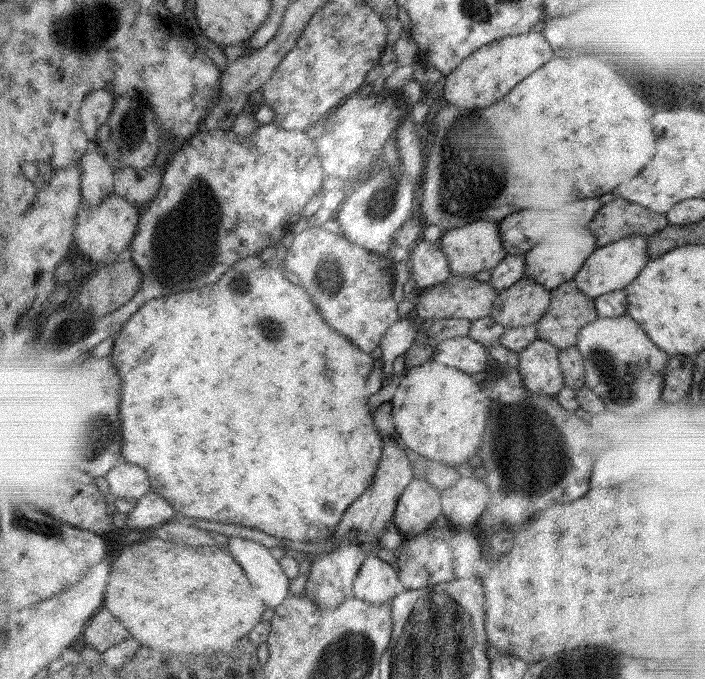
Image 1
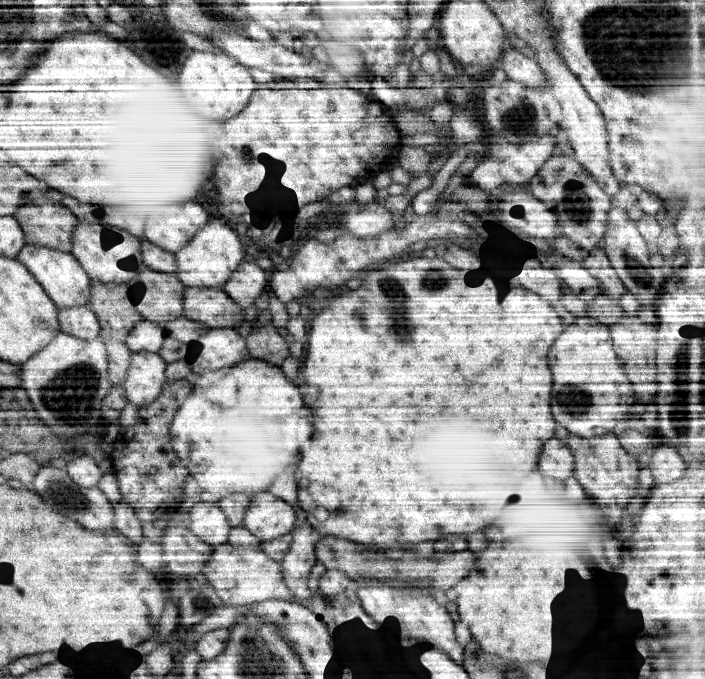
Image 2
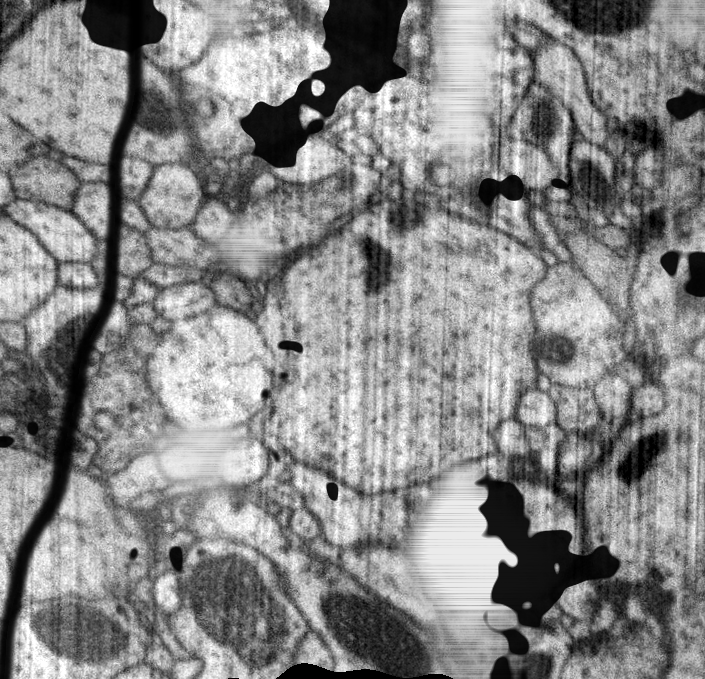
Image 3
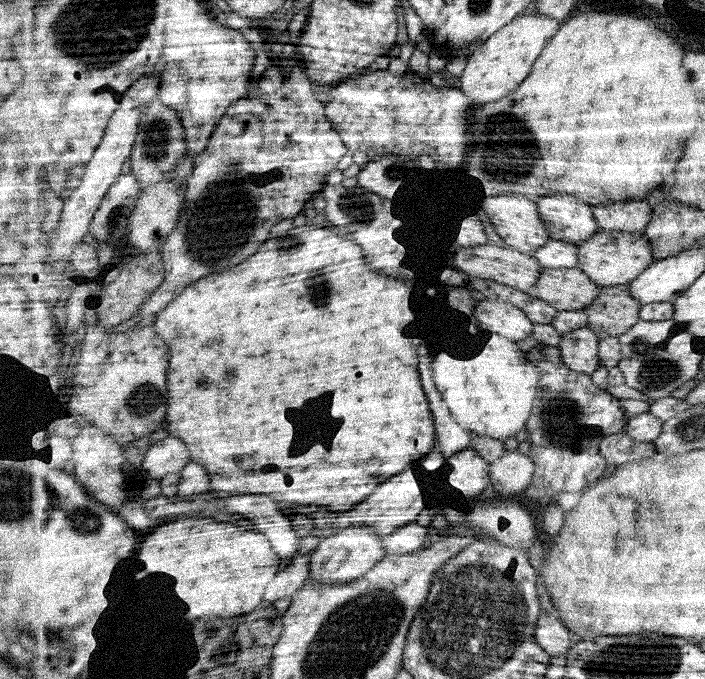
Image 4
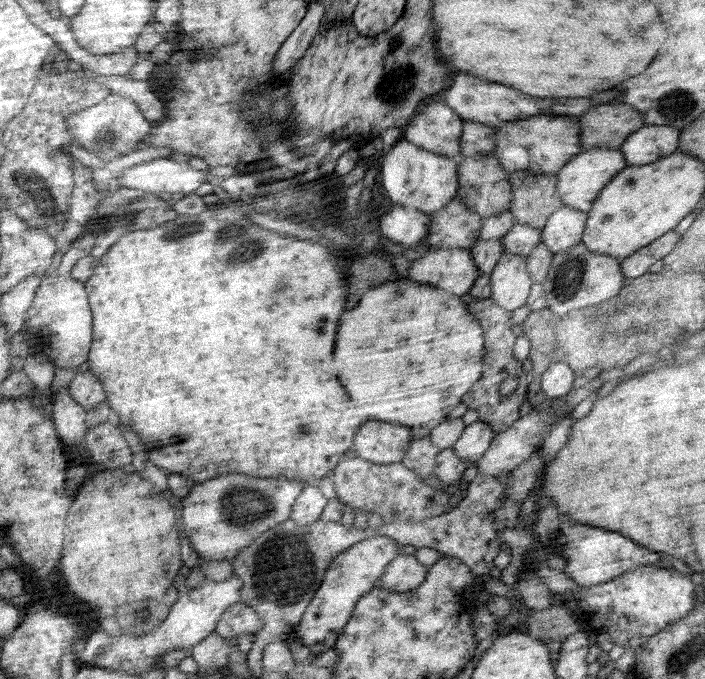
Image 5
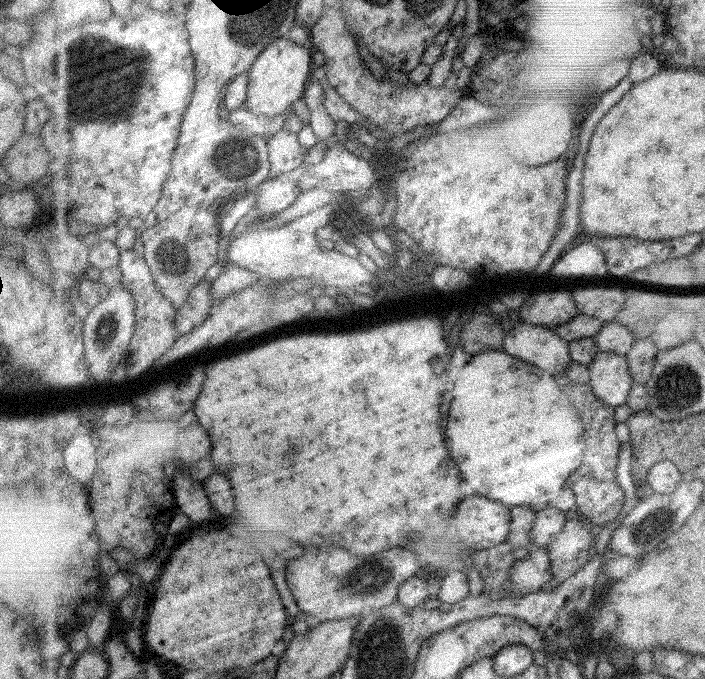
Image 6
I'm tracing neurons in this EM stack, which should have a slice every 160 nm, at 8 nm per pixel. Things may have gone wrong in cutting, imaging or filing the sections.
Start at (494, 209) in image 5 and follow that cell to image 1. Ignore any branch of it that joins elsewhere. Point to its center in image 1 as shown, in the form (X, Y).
(519, 306)

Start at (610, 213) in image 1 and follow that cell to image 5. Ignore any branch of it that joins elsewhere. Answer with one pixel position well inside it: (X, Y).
(610, 125)

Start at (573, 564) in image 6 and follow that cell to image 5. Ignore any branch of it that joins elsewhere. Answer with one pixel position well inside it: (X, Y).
(477, 440)

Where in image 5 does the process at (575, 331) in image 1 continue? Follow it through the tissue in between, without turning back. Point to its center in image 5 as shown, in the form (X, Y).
(537, 197)

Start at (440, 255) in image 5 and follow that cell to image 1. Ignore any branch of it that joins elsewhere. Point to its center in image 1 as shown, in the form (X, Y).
(465, 354)

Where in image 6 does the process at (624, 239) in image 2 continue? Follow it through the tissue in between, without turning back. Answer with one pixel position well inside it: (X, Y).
(107, 334)

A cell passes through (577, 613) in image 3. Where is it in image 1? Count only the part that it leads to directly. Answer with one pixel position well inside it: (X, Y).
(107, 631)

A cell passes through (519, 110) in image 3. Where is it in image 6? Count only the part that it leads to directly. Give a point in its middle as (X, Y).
(180, 251)

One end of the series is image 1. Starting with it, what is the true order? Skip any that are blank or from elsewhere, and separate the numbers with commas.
1, 4, 3, 2, 6, 5

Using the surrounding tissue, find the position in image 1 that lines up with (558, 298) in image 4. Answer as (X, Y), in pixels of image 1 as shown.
(519, 312)

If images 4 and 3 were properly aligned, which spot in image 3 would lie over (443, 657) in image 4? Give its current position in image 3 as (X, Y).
(271, 644)

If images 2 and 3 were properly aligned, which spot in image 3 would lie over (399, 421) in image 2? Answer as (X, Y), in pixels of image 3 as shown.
(371, 363)

